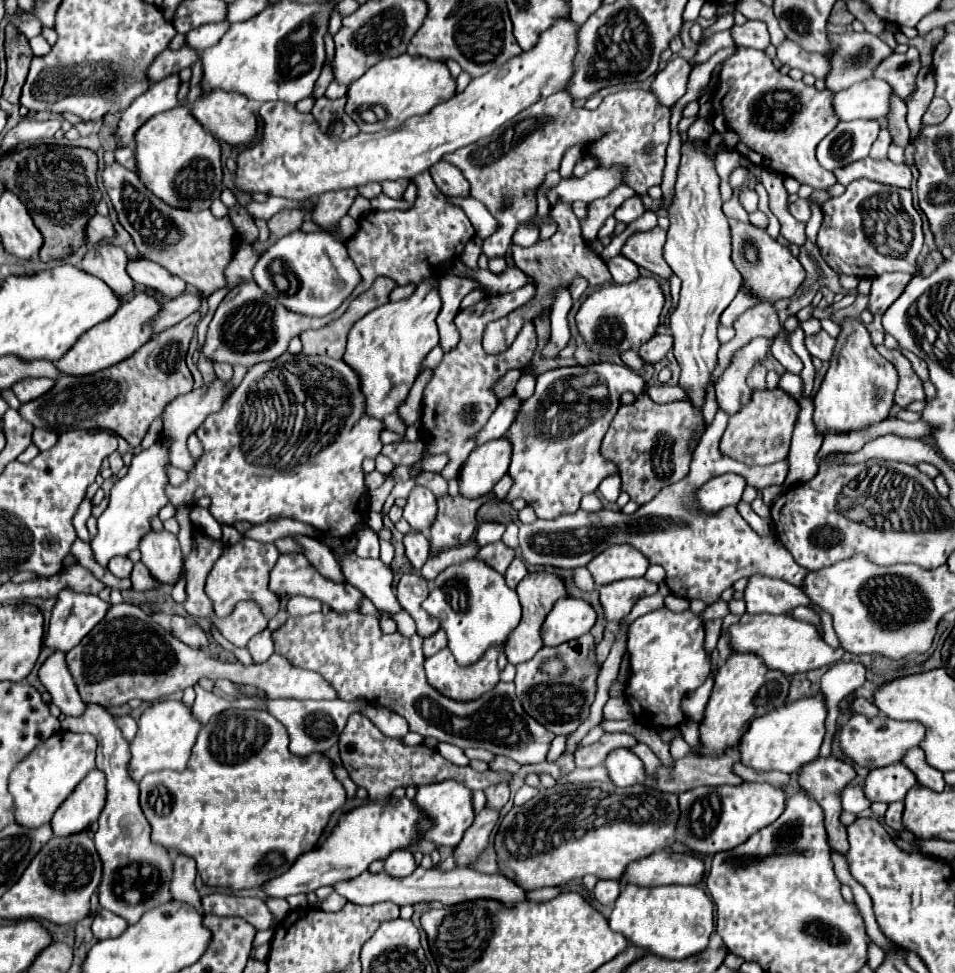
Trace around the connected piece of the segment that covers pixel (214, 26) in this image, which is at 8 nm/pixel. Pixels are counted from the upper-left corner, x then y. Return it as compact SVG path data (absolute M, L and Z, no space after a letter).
M227 21L221 23L209 23L209 25L201 25L195 31L191 31L189 35L185 35L185 45L189 45L191 49L197 49L197 53L203 53L205 47L211 47L219 41L219 37L229 29Z

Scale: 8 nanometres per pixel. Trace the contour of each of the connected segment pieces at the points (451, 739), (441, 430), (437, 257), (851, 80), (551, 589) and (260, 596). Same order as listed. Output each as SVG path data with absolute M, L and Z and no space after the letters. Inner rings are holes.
M313 613L305 617L289 617L287 623L273 633L275 639L275 653L281 653L289 659L293 667L303 667L309 671L319 673L321 677L327 677L337 691L337 697L343 701L355 701L365 699L371 705L381 705L401 717L407 719L409 731L419 733L421 737L435 737L437 741L445 741L451 745L457 745L461 749L467 747L481 747L491 751L493 755L505 755L515 759L517 763L541 763L547 759L547 751L553 741L553 733L549 733L543 725L539 725L533 717L529 717L517 695L513 683L499 683L493 691L485 693L483 697L459 703L449 701L447 697L439 695L433 687L429 687L425 673L423 673L423 653L421 643L423 639L419 635L405 637L399 631L393 635L385 635L379 627L379 621L373 615L361 615L361 613Z
M527 283L525 287L513 291L513 293L503 293L503 295L489 295L483 297L479 303L475 303L469 309L463 309L457 313L455 317L455 325L461 333L461 341L457 345L457 349L453 349L451 353L445 353L441 363L435 367L431 381L425 385L423 389L423 413L421 413L421 441L425 443L425 453L427 455L439 455L439 453L447 453L449 455L449 463L445 465L445 469L441 471L441 475L449 481L449 479L457 479L461 465L465 463L465 459L469 457L469 453L475 449L475 435L485 427L485 423L489 421L491 413L495 411L495 407L499 405L499 399L493 391L493 385L509 371L509 369L519 369L523 365L527 365L537 349L537 333L535 333L535 325L533 323L525 323L521 333L517 335L517 339L513 341L513 345L497 355L489 355L485 353L485 349L481 347L481 339L483 339L483 331L485 325L491 321L497 321L499 317L505 317L509 311L527 305L533 297L535 297L535 285ZM425 411L433 411L433 417L425 417ZM437 437L449 437L449 443L439 443Z
M429 171L413 177L413 183L417 185L417 201L409 211L371 211L359 221L359 231L345 243L349 257L355 261L363 277L351 299L365 293L377 277L389 277L397 285L409 285L431 277L443 261L457 259L467 241L473 239L475 229L471 221L459 207L445 201Z
M855 31L839 33L835 37L829 37L829 41L833 41L833 57L827 59L831 69L825 77L825 85L831 91L841 91L841 89L847 89L859 81L871 79L875 67L893 53L893 49L889 49L887 43L883 43L879 37L875 37L871 33L855 33Z
M541 571L541 573L529 573L517 585L517 593L519 593L519 599L521 599L523 617L521 617L519 627L511 633L511 637L507 641L507 647L505 647L507 659L513 665L519 665L523 661L529 661L543 647L543 643L541 643L541 625L543 625L547 613L553 609L555 601L567 597L567 583L565 583L565 579L561 579L555 573L545 573L545 571Z
M247 539L247 541L239 541L237 545L229 545L207 577L205 591L207 591L209 599L213 601L215 613L219 617L227 617L239 601L253 599L261 605L263 613L271 619L279 611L279 599L273 591L269 591L267 583L269 583L269 571L277 563L277 557L279 557L277 547L269 545L269 543L259 543L259 541Z

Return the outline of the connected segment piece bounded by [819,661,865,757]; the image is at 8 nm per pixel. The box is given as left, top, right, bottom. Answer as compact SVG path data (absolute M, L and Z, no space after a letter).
M835 663L825 675L821 683L821 691L827 699L828 713L825 720L826 735L819 751L819 757L831 754L833 736L836 732L836 721L839 715L839 701L851 691L859 689L865 683L865 667L861 663Z

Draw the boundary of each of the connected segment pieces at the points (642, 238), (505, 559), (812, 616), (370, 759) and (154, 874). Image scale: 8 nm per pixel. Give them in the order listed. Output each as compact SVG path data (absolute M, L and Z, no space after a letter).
M655 227L645 233L633 233L622 247L621 254L629 257L635 265L645 267L647 271L669 279L673 271L663 259L663 245L666 242L667 231Z
M497 541L497 543L491 543L491 545L485 545L479 553L477 553L477 559L479 561L485 561L489 567L497 569L499 573L505 573L505 569L509 567L509 563L515 559L515 551L505 547L503 541Z
M799 606L793 610L792 615L793 617L795 617L795 619L801 619L801 620L809 621L810 623L813 623L813 625L817 627L817 630L819 631L819 634L822 638L821 620L819 615L816 612L809 609L808 607Z
M353 713L347 721L345 731L339 737L339 753L343 767L347 769L351 781L359 787L365 787L369 793L369 799L383 799L397 787L409 787L409 785L429 785L445 779L455 779L469 789L487 789L489 785L495 785L499 781L511 781L511 773L493 773L493 771L473 771L469 765L459 767L441 757L437 749L429 749L425 745L407 747L401 743L401 739L385 737L367 717L361 713Z
M89 705L85 715L81 717L63 717L61 719L61 729L63 731L73 731L73 733L91 733L99 747L97 747L97 769L101 769L107 775L107 805L99 817L99 829L95 833L95 847L103 863L103 879L99 883L99 905L103 909L109 909L123 917L129 925L137 923L149 909L155 909L157 905L163 905L165 901L171 901L173 895L169 893L169 881L173 877L173 859L169 853L161 847L157 847L151 841L151 827L139 807L139 785L129 777L127 765L129 765L129 743L121 735L119 727L115 725L115 719L99 705Z

